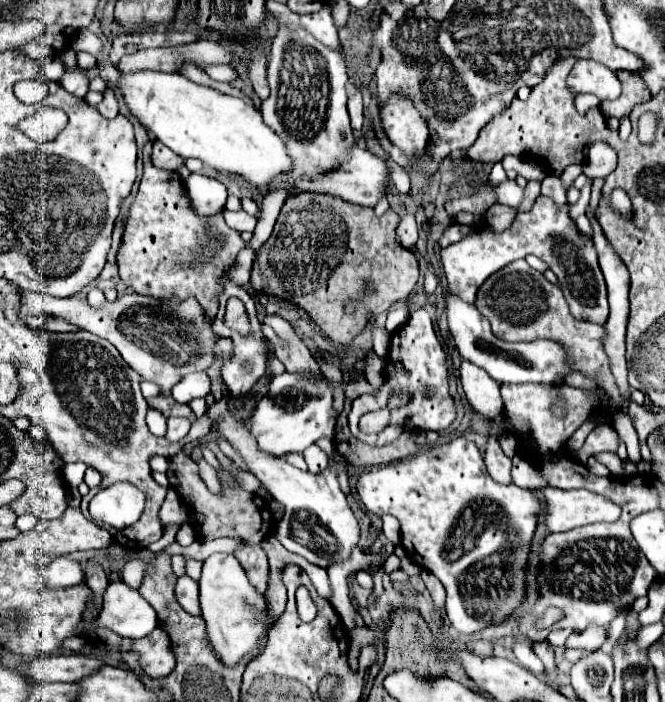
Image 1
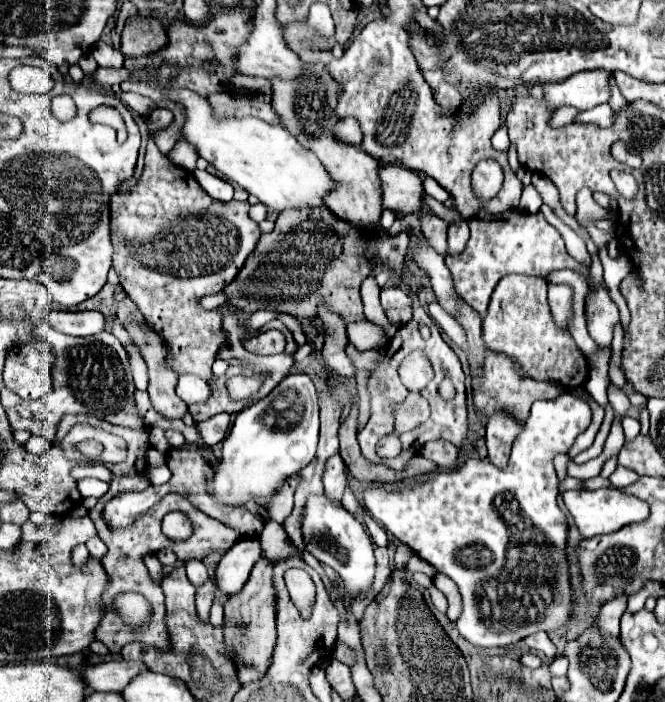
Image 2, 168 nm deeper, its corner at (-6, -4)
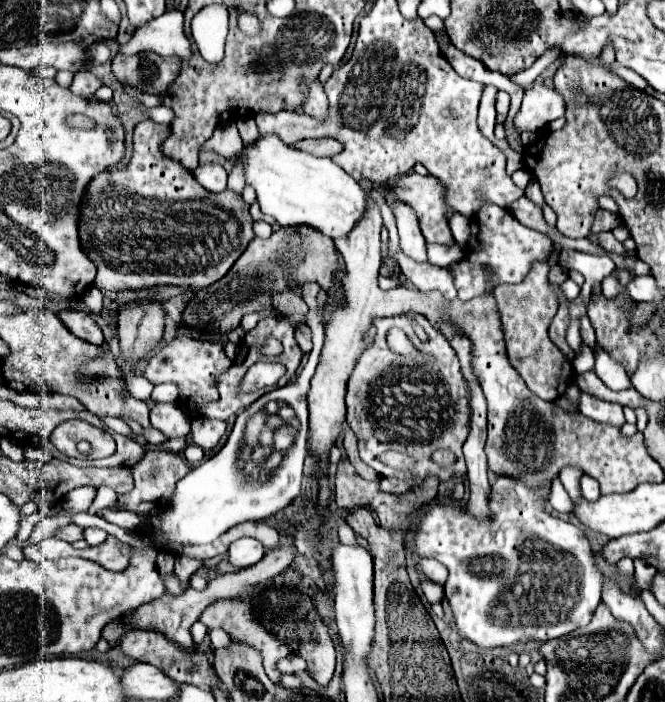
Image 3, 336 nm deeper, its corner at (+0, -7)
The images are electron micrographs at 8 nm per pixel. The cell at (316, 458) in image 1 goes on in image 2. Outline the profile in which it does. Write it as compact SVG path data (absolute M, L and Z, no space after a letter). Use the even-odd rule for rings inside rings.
M332 455L326 465L324 465L324 473L322 473L322 483L324 489L328 491L328 497L340 501L342 493L344 493L344 485L346 485L346 467L340 455Z

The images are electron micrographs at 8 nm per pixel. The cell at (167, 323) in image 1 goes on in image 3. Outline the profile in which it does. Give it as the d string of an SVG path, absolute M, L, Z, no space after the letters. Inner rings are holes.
M174 402L154 404L152 410L150 410L150 422L166 438L188 436L190 434L190 418Z

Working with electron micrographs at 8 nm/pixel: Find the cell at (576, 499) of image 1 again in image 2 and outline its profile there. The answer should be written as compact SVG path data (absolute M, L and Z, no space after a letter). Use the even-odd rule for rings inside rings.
M598 489L598 491L566 491L562 493L564 505L574 517L574 523L582 537L594 537L602 533L612 533L628 523L638 523L648 517L648 505L632 495L624 495L618 489Z

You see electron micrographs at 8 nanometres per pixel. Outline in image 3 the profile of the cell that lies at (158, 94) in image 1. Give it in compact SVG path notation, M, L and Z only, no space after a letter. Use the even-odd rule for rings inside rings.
M276 136L258 138L250 150L238 154L238 158L242 156L246 184L254 186L262 212L274 216L280 226L310 226L336 240L358 224L368 206L362 186L338 164L286 146Z

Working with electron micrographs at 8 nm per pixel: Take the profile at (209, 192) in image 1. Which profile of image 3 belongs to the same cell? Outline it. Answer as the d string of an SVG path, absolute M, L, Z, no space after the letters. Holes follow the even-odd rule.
M206 162L206 164L200 164L196 170L194 170L194 176L196 180L210 192L222 192L226 188L226 170L224 166L216 164L216 162Z

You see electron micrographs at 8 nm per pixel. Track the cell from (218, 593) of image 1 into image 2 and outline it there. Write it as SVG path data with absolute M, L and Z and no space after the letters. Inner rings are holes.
M242 537L234 547L228 549L228 553L220 559L216 567L216 587L226 595L234 597L242 591L242 587L248 581L248 575L252 571L252 565L260 559L260 543L252 537Z

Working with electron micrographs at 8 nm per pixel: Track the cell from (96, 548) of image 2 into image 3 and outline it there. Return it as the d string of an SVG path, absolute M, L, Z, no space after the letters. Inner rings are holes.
M86 528L84 530L84 540L88 542L88 546L98 546L106 540L106 530L100 530L100 528Z

